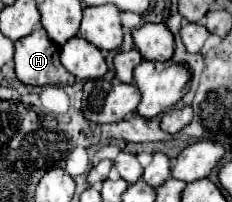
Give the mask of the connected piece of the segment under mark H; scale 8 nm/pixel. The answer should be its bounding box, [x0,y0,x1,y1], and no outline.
[16,26,74,86]

